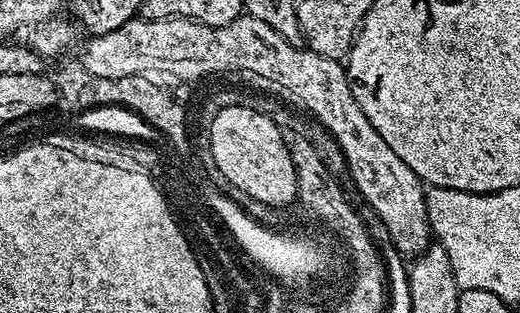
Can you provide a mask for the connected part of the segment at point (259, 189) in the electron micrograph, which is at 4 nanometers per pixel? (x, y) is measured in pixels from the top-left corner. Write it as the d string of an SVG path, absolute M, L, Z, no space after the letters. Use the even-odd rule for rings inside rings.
M224 107L213 111L214 119L210 122L210 158L214 166L226 177L230 186L235 186L242 194L263 202L266 206L286 206L298 197L296 188L296 168L292 164L292 156L288 156L288 148L284 144L284 131L257 112L249 108Z

